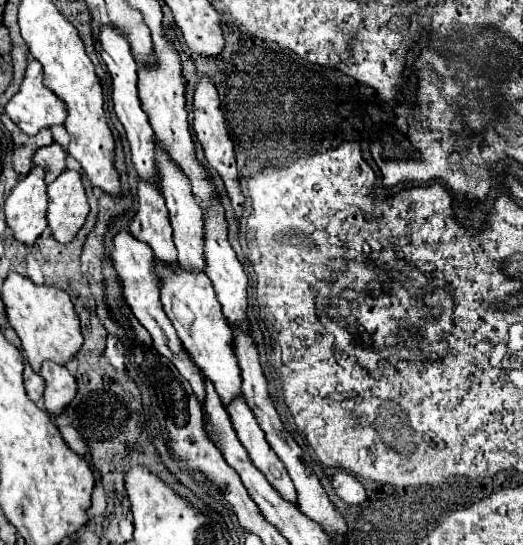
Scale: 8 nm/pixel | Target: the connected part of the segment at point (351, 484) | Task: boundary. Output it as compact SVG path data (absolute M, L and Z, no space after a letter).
M344 471L336 473L334 479L332 479L332 485L334 485L336 495L348 505L358 505L358 503L362 503L366 499L362 483L350 473L344 473Z

